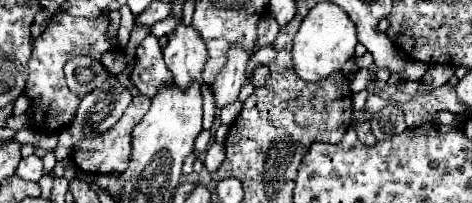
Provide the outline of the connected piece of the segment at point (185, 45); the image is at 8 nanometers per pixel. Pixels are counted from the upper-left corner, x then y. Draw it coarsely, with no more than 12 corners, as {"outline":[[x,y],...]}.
{"outline":[[192,26],[168,38],[164,62],[182,92],[204,84],[208,52]]}

